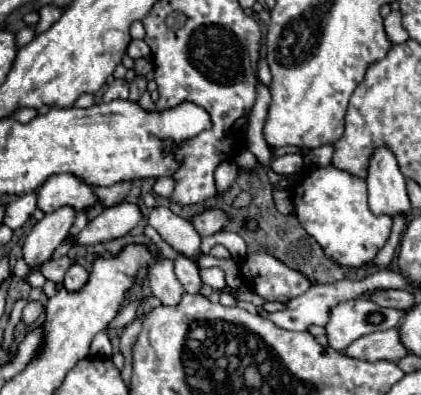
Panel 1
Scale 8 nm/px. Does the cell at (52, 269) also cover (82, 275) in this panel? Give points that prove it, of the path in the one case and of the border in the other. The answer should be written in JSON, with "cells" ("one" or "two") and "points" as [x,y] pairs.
{"cells":"two","points":[[63,282],[68,267],[70,267],[70,265],[73,262]]}

